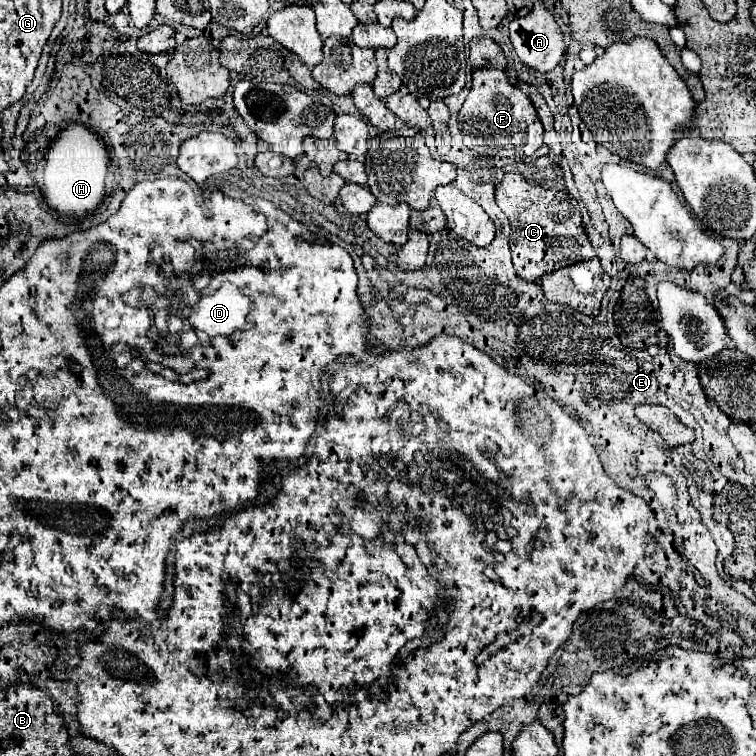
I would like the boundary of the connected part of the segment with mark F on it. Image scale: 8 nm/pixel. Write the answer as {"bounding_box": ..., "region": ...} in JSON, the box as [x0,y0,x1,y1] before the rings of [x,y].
{"bounding_box":[458,69,544,157],"region":[[[476,69],[474,71],[470,93],[458,113],[458,127],[464,137],[464,145],[468,149],[480,155],[490,155],[490,157],[530,157],[534,151],[540,149],[542,131],[544,131],[532,101],[516,85],[510,85],[508,77],[500,69]]]}

